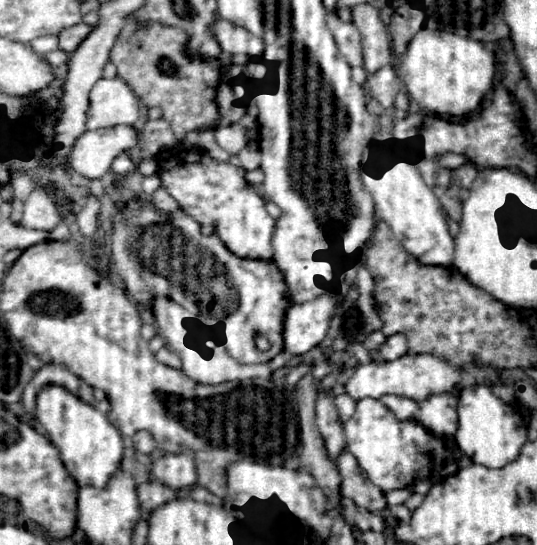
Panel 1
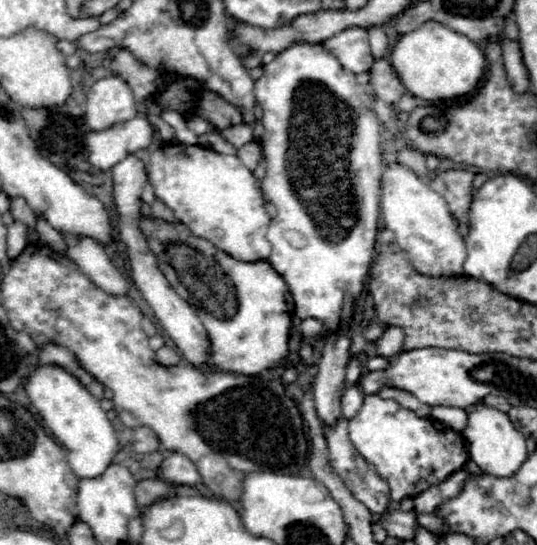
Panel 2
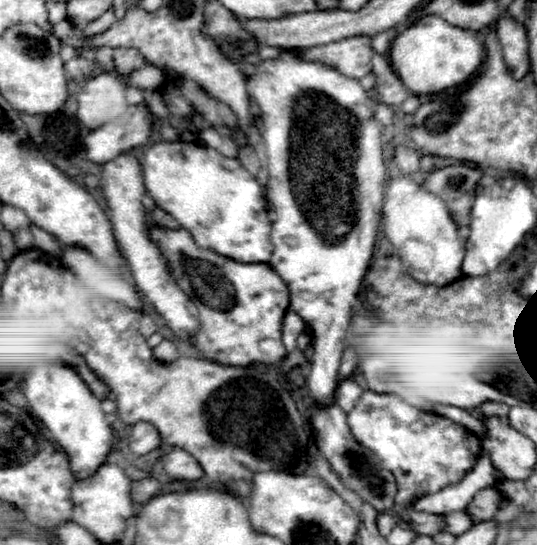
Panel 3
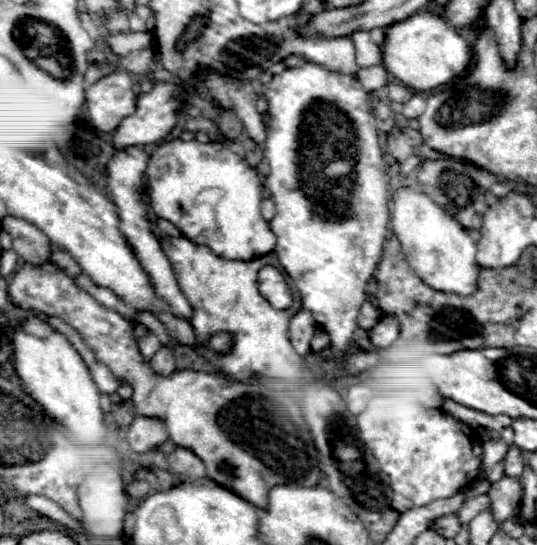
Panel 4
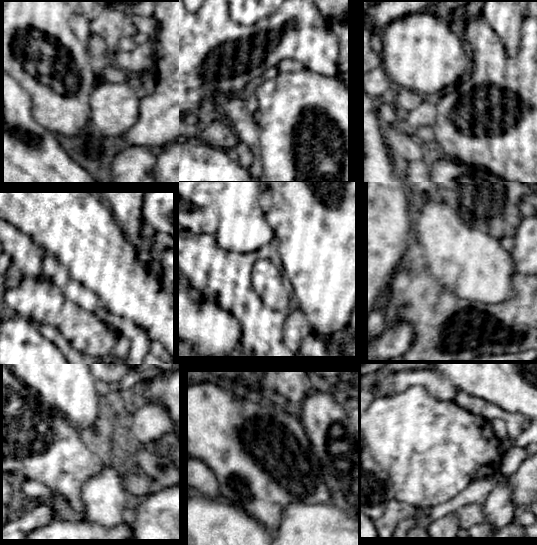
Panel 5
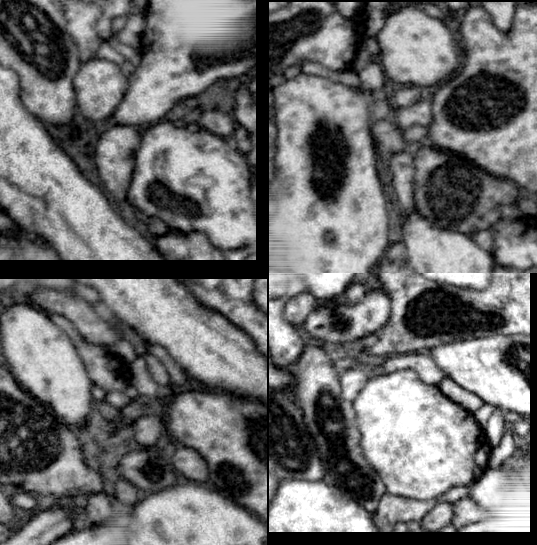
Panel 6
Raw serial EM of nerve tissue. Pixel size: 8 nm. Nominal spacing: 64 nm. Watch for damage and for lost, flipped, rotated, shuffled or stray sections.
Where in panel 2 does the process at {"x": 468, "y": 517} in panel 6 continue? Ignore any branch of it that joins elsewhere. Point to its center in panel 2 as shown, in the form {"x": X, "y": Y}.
{"x": 403, "y": 525}

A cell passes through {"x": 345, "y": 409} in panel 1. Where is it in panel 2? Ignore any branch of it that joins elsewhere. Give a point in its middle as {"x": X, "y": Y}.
{"x": 353, "y": 399}

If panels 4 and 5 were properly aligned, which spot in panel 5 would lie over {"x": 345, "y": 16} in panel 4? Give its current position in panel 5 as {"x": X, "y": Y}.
{"x": 330, "y": 18}

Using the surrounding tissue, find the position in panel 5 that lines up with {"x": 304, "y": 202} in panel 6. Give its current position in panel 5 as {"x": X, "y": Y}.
{"x": 302, "y": 193}

